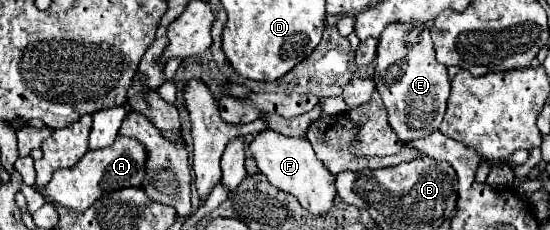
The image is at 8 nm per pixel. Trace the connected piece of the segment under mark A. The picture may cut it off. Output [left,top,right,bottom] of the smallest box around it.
[45,135,147,213]

